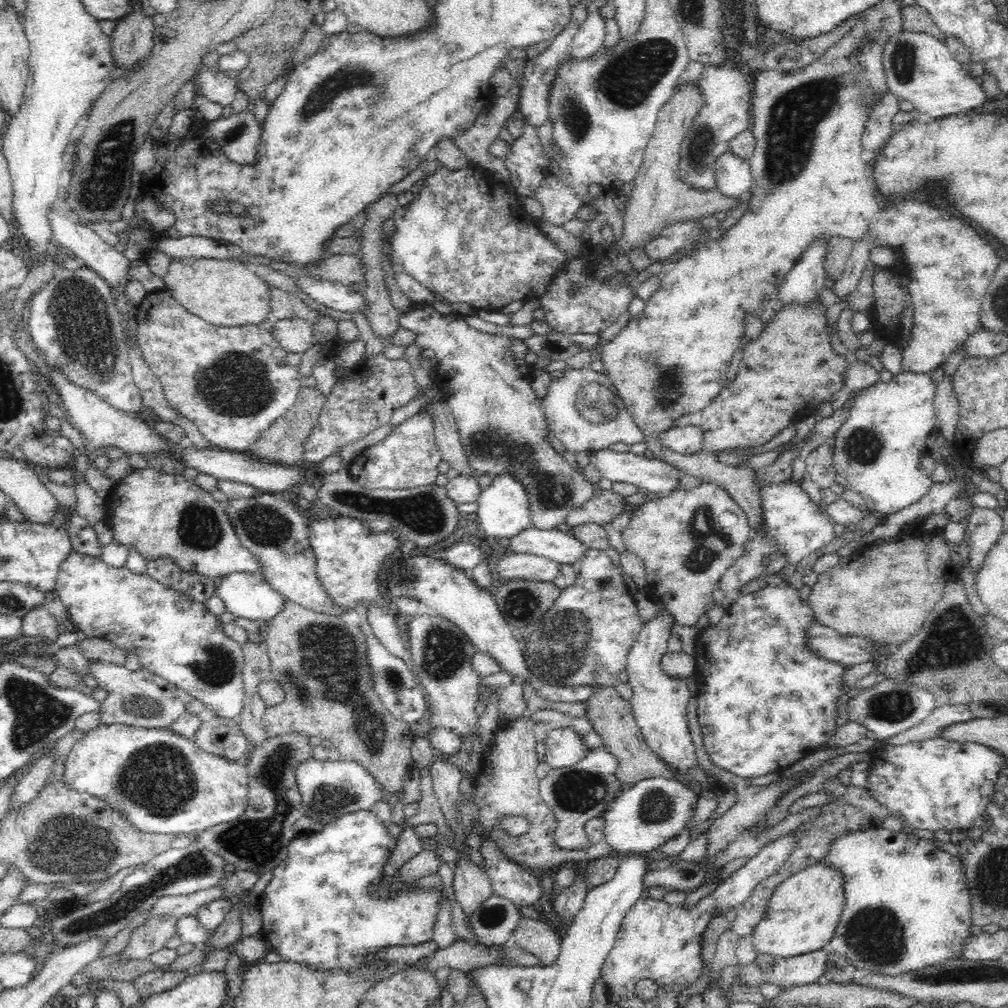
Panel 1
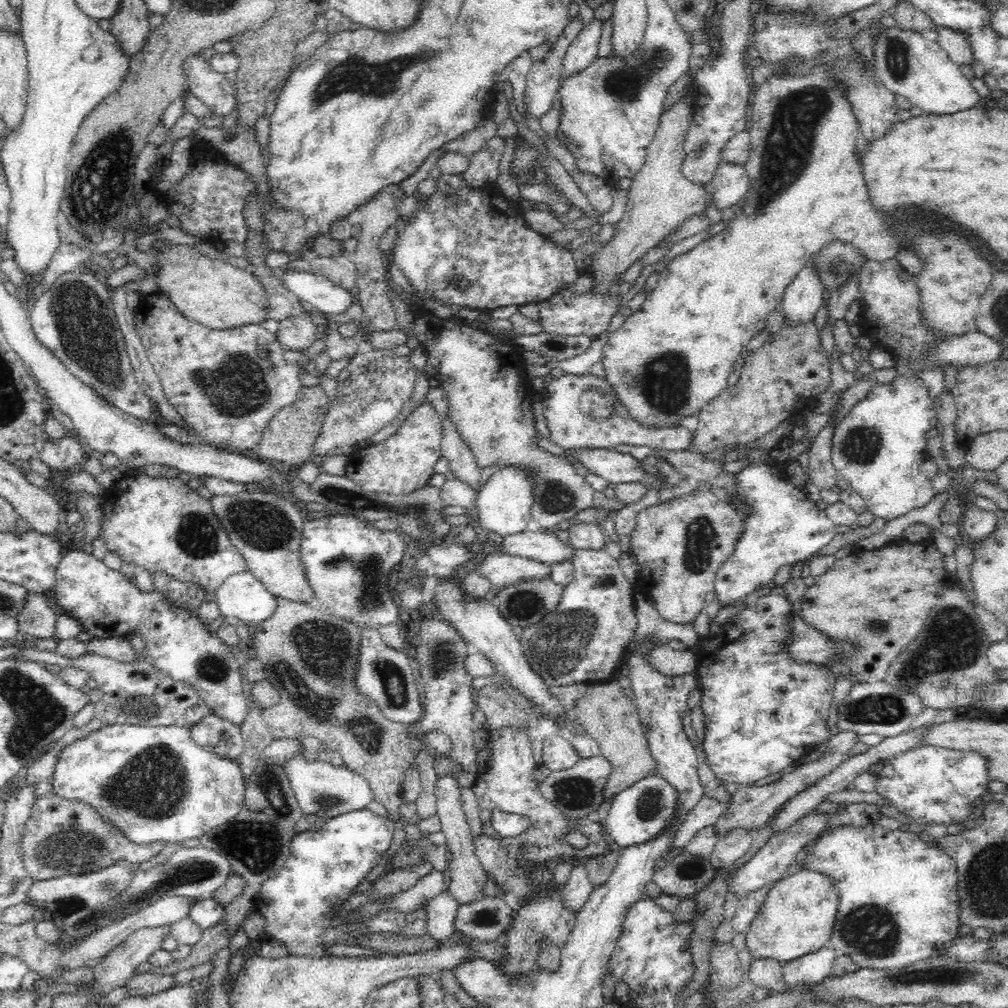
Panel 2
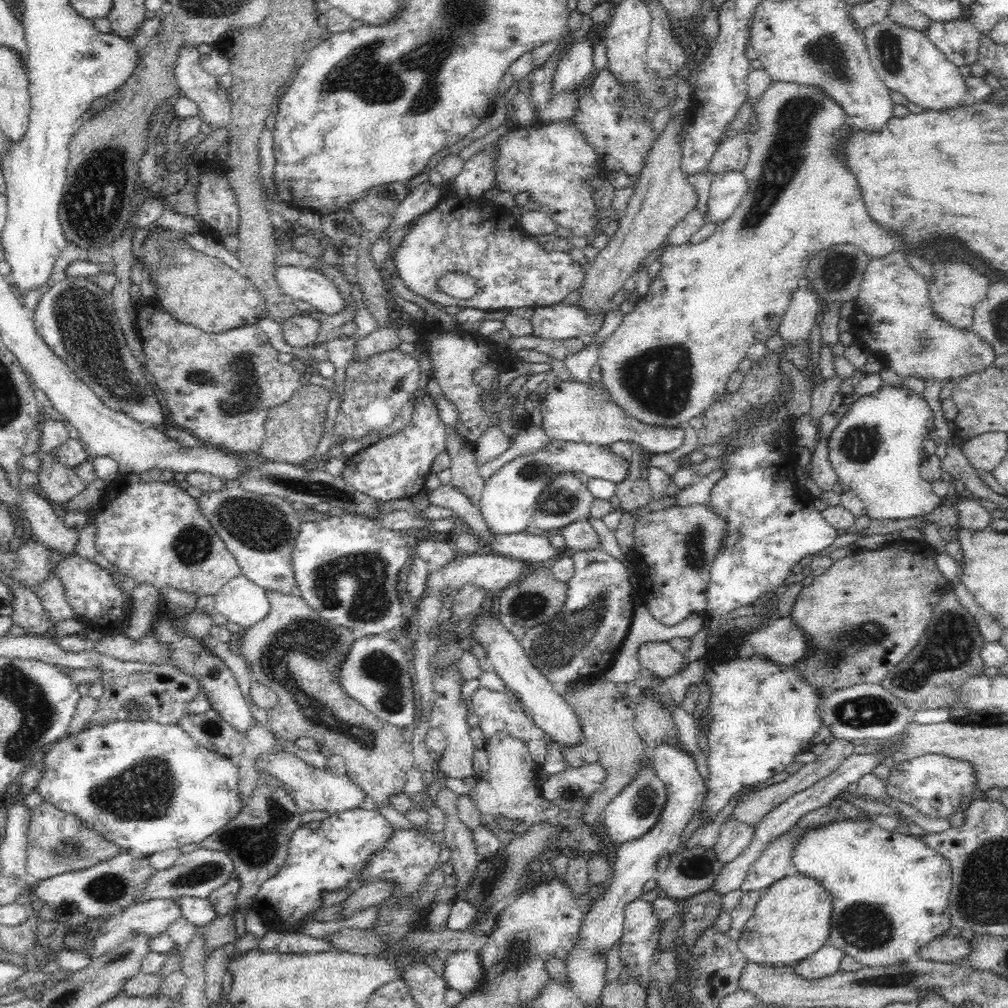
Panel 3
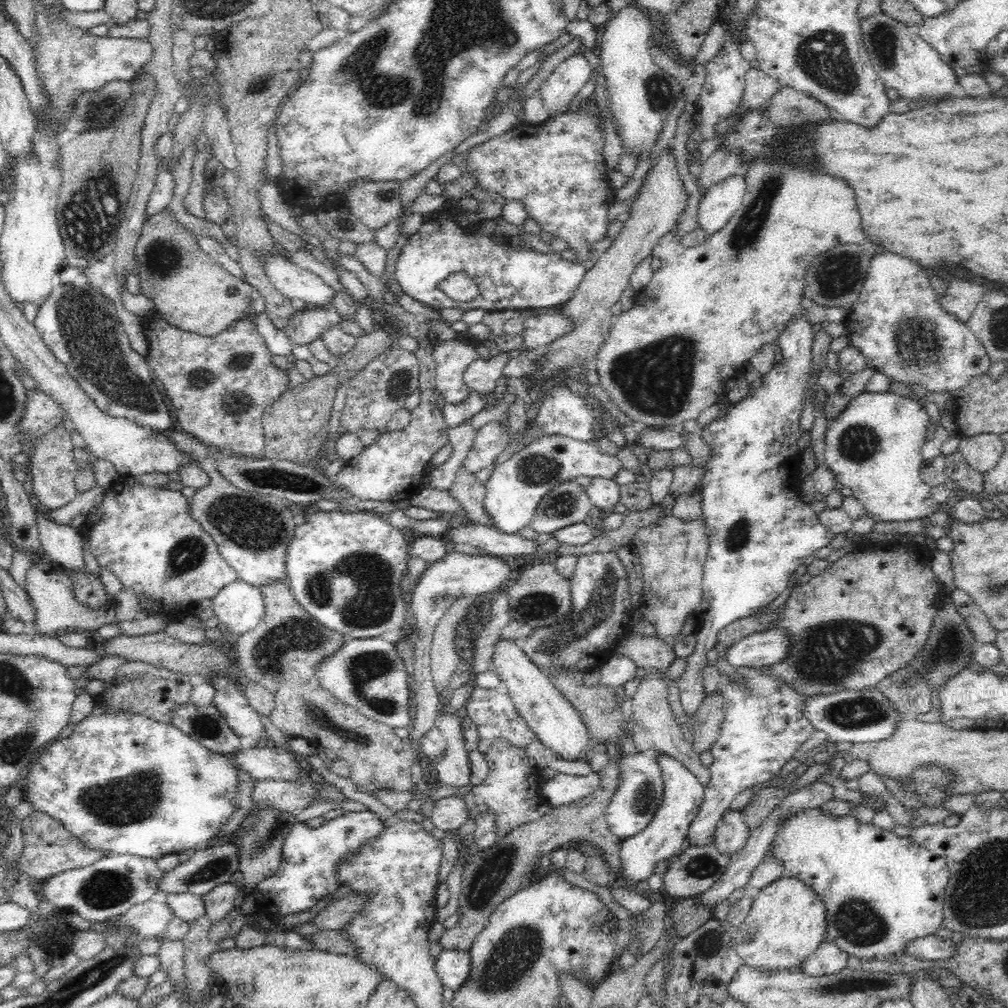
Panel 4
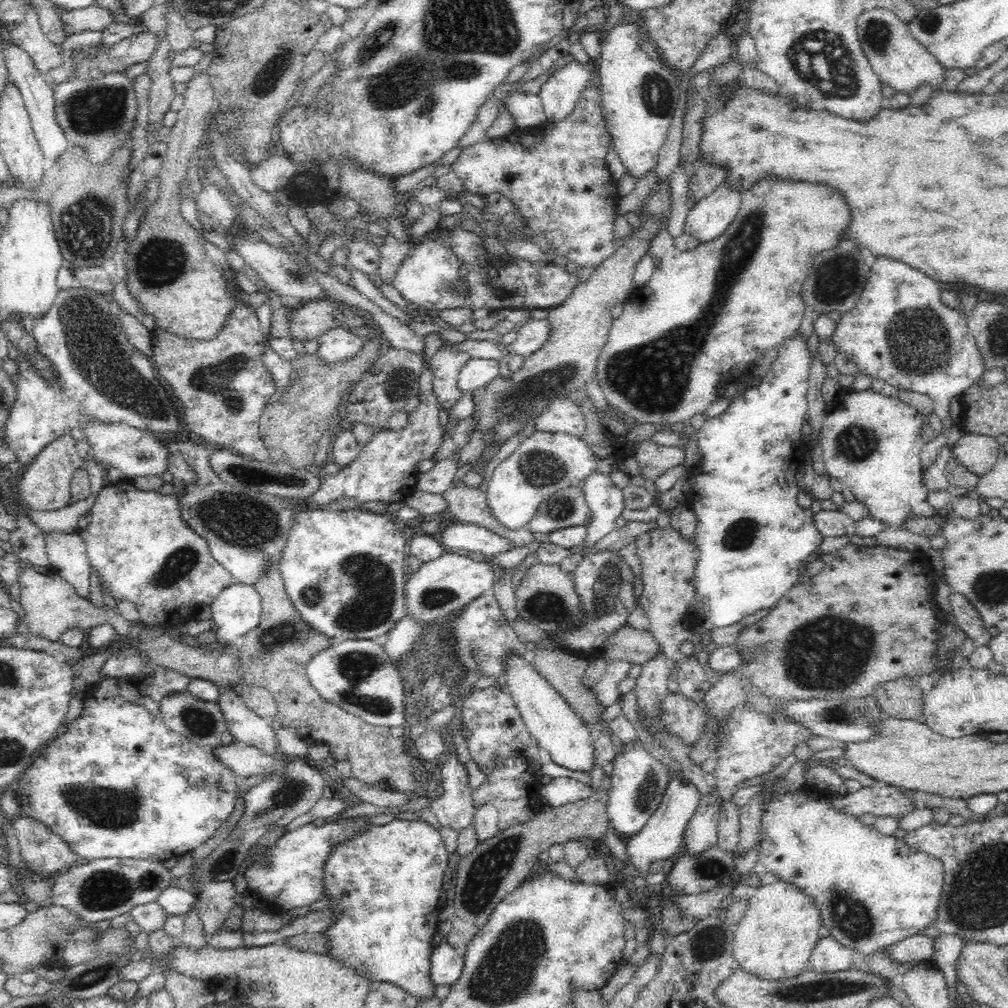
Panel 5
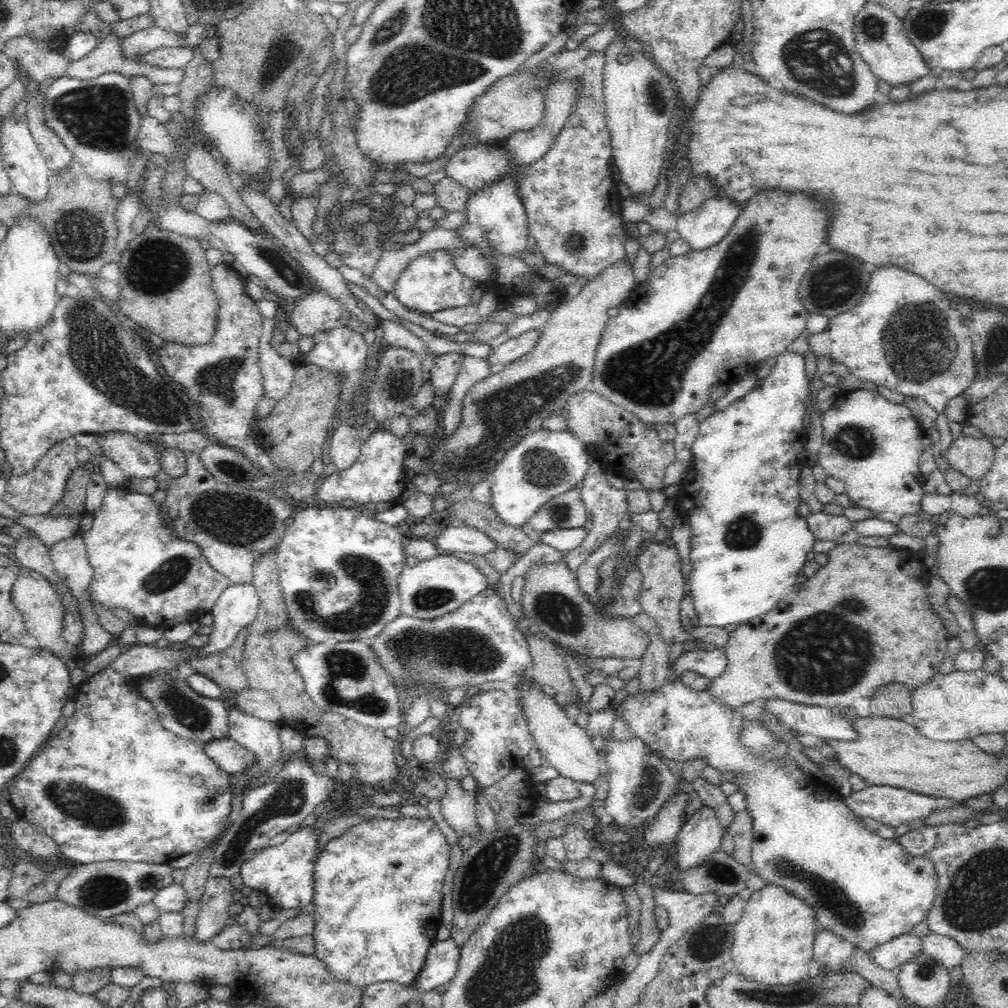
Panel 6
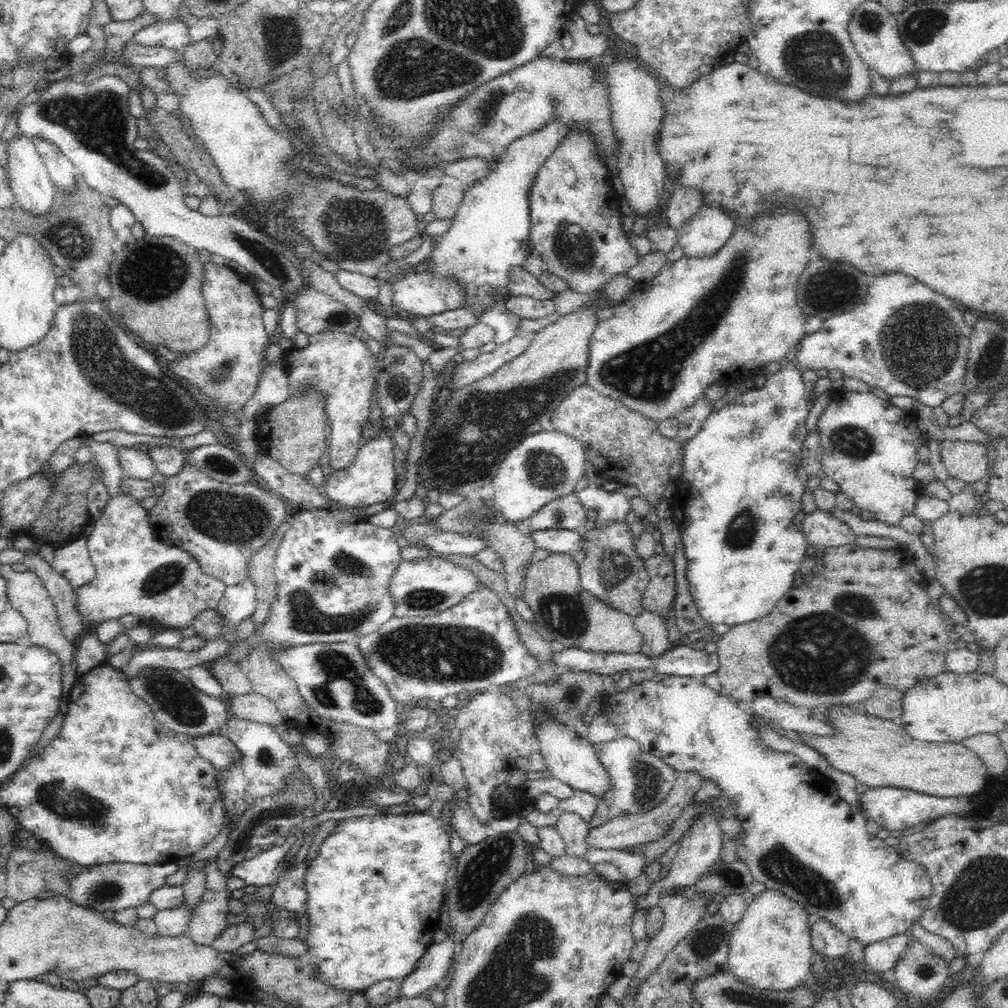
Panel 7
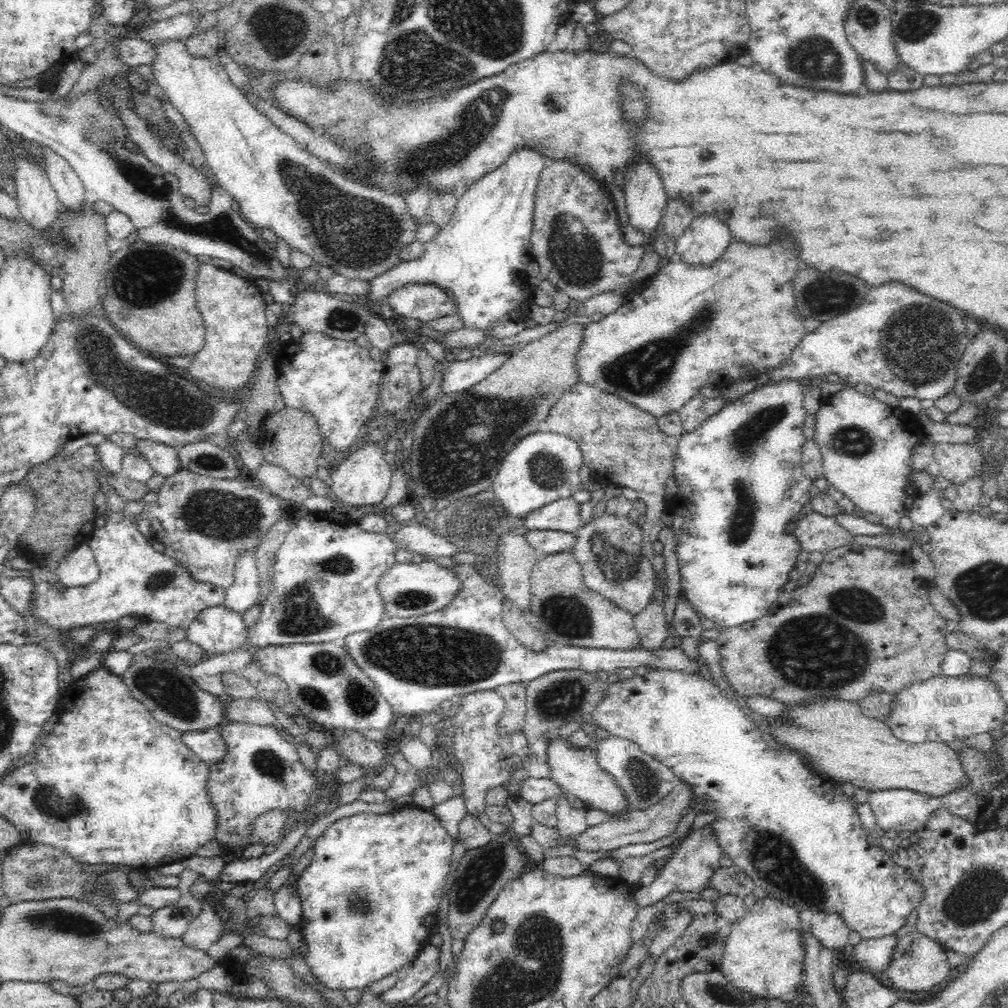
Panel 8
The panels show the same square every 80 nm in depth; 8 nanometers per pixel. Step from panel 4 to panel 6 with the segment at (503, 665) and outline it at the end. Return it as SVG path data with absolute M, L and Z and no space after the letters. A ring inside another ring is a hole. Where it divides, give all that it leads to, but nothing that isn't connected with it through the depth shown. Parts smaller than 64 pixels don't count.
M525 672L516 679L517 686L514 694L518 696L520 706L526 713L530 733L533 735L536 748L545 758L546 765L557 770L564 778L574 782L587 782L595 784L602 770L600 770L600 753L592 745L592 738L585 729L580 728L574 720L574 714L566 711L561 703L558 703L556 695L548 688L533 684L525 677Z

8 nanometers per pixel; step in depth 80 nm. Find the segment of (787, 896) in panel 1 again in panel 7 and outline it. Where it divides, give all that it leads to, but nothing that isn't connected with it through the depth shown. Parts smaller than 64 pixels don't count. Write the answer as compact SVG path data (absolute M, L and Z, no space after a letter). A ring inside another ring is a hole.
M766 888L759 895L754 895L743 917L734 924L728 949L727 971L744 984L749 984L760 990L782 992L782 990L792 990L792 988L802 985L807 979L806 975L811 972L810 960L814 952L811 945L811 922L813 919L808 919L808 915L809 913L800 906L799 902L784 896L777 890Z

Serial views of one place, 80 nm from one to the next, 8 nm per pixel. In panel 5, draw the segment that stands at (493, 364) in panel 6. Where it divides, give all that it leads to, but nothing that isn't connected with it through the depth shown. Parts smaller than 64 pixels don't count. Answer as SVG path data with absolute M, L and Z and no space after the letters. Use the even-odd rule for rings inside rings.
M549 318L528 320L518 328L516 340L506 345L505 349L508 350L508 354L511 352L518 356L528 357L543 345L550 333Z

